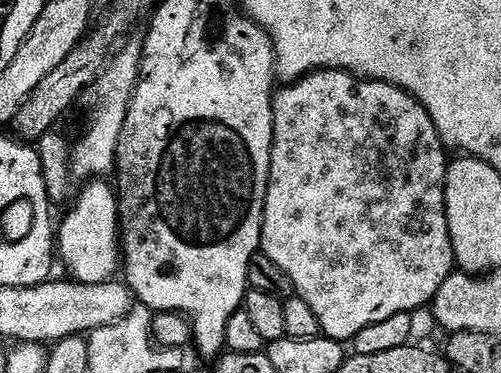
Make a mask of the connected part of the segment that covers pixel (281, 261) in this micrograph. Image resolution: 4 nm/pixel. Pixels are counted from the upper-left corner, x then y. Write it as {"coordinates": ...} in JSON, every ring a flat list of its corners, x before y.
{"coordinates":[[320,69,317,73,308,73,298,81,287,84,282,88,279,88,274,95,274,146,270,152,270,178,266,188,266,202,264,203,264,215,262,216,262,243,260,249,261,252,266,254,268,259,272,259,272,263,276,263,276,267,280,267,280,271,284,271,284,275,288,275,288,279,292,279,295,294,302,297,304,303,308,303,308,307,312,307,313,314,320,321,322,336,331,337,333,341,350,343,353,342,356,335,360,335,360,331,364,331,364,327,372,327,372,323,384,323,384,319,392,319,392,315,397,313,413,314,415,312,414,309,420,308,421,305,429,306,433,302,434,296,440,291,442,284,450,278,451,273,455,272,454,248,452,247,450,228,446,218,448,150,443,145,440,135,436,131,436,123,432,123,428,111,424,111,424,107,416,98,411,97,409,93,405,93,403,89,398,89,395,85,389,85,383,81,363,79,355,74,346,72,345,69]]}

